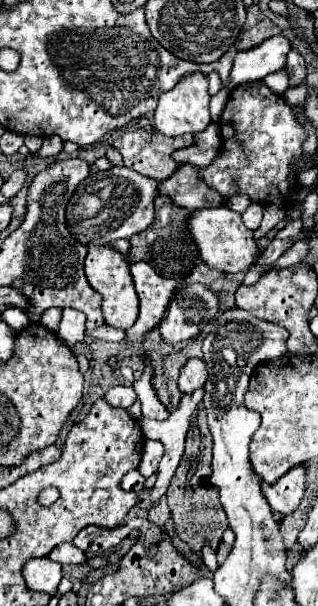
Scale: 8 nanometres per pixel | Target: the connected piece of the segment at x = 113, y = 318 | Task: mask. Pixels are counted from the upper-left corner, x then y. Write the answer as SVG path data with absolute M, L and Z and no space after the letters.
M91 247L85 257L85 275L89 285L103 297L101 311L105 323L123 331L131 329L139 317L139 307L137 293L133 291L133 279L129 279L129 263L125 261L125 257L117 253L113 247Z

